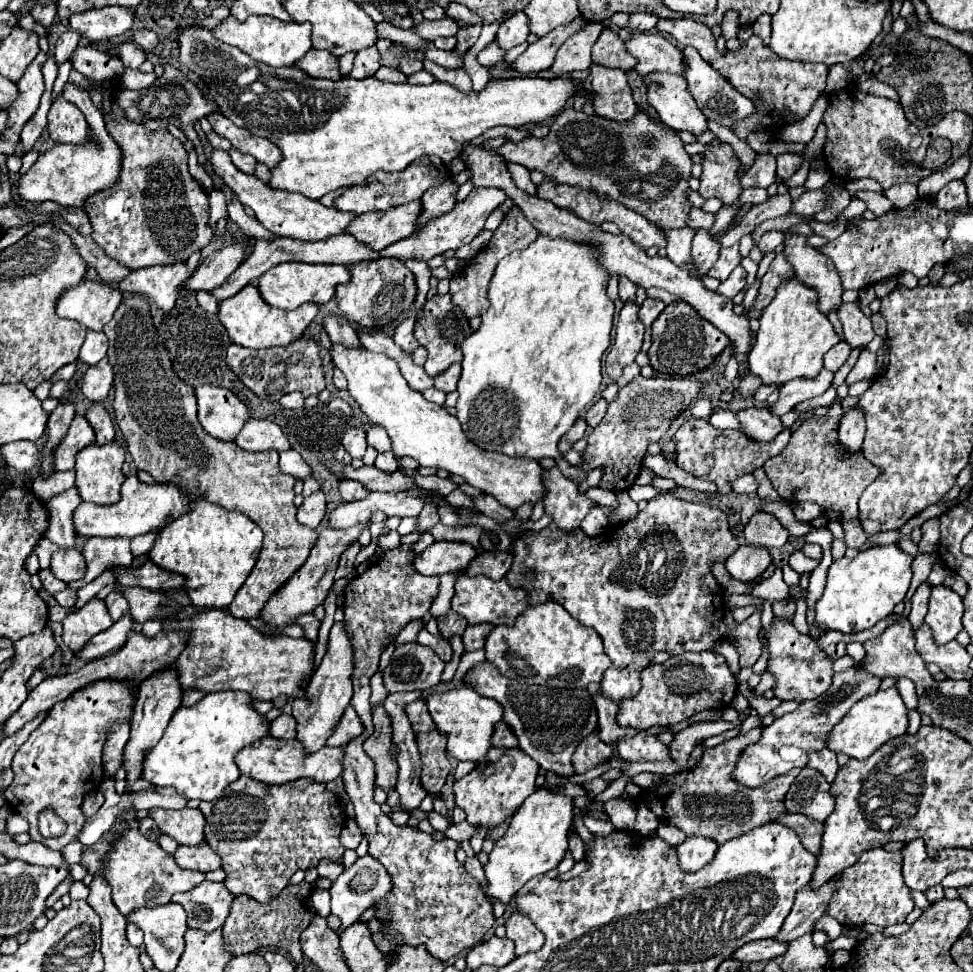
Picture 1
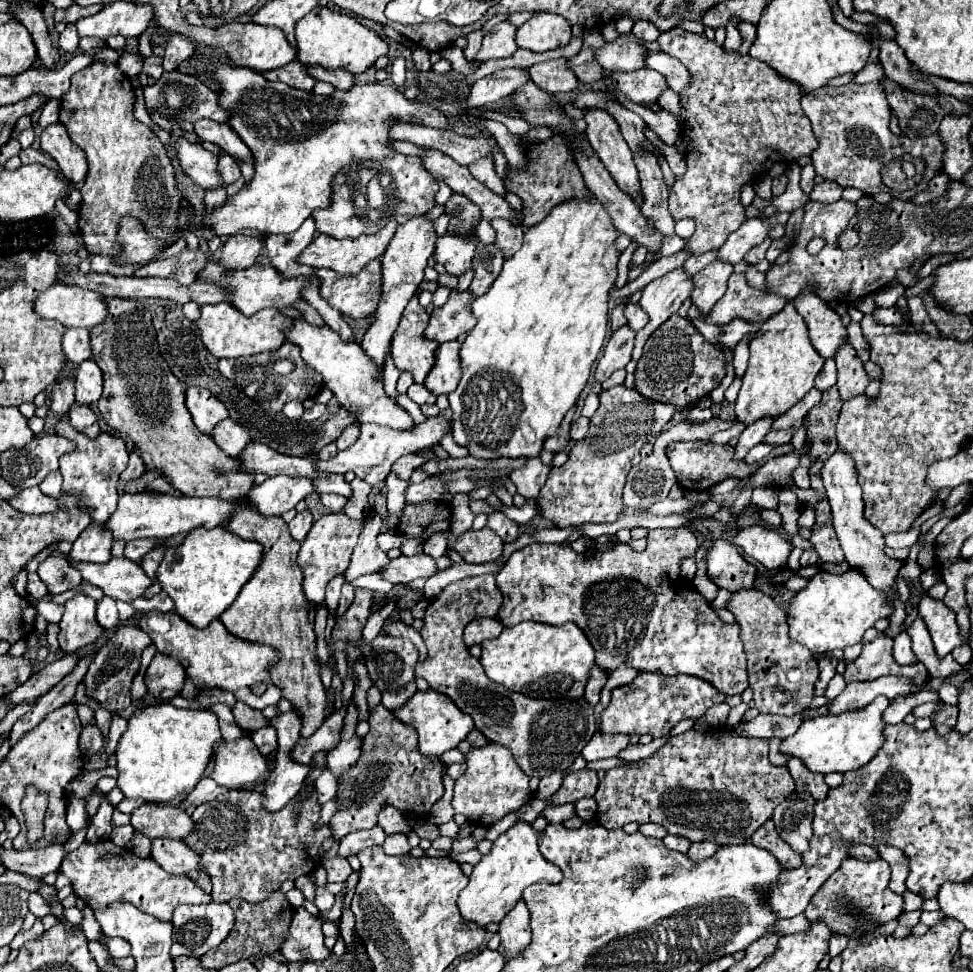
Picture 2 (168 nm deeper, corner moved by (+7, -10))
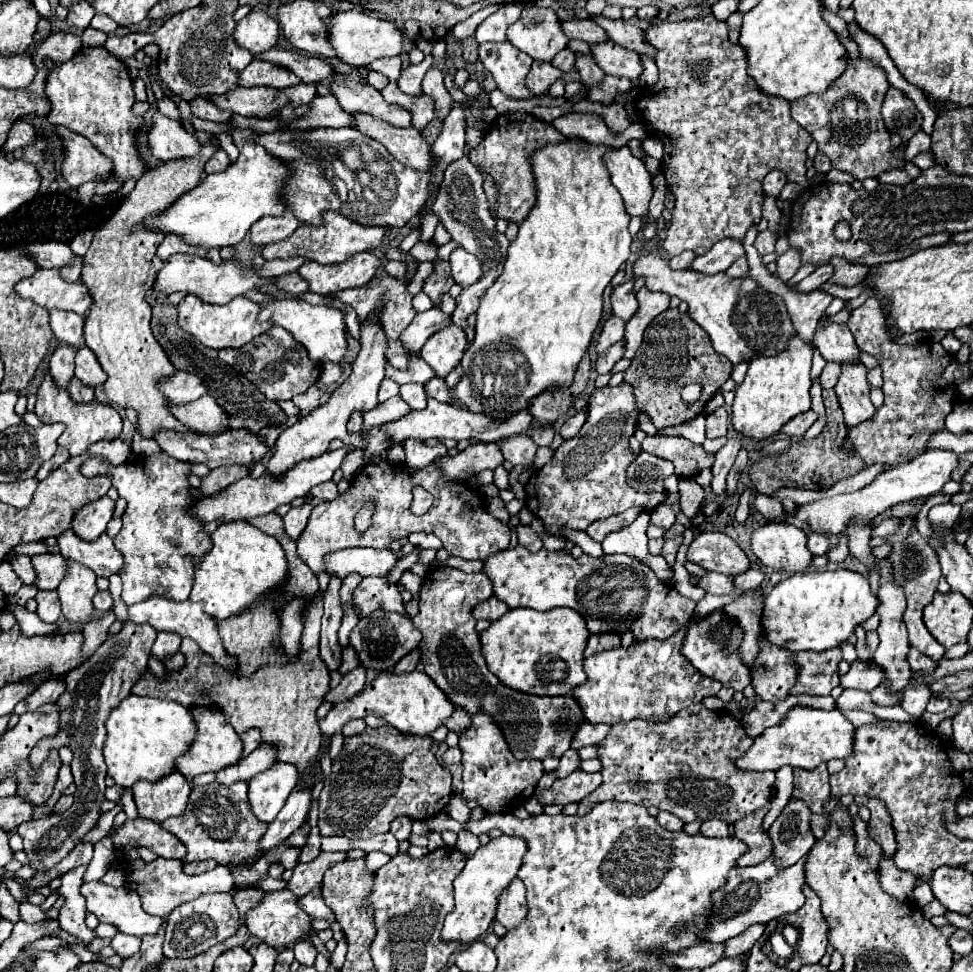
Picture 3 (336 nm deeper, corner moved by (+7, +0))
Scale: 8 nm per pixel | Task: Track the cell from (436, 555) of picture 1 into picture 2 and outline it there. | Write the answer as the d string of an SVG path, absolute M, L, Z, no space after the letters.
M417 554L417 556L399 556L391 560L383 570L383 578L393 584L407 584L417 578L429 578L437 574L435 558L429 554Z

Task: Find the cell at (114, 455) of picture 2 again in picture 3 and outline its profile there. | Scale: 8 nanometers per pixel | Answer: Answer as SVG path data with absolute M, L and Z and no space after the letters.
M47 372L39 390L37 390L37 404L35 404L35 414L39 420L59 420L65 424L63 434L59 436L59 446L67 448L71 452L71 456L83 454L91 444L99 442L99 440L113 440L119 436L121 432L121 416L117 414L115 408L111 408L109 404L101 404L97 400L87 402L87 404L77 404L71 400L69 392L63 388L57 388L57 384L53 382L51 374Z

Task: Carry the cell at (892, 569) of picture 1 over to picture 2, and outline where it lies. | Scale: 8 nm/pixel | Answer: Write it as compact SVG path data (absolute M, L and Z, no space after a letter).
M851 568L843 574L831 574L819 570L809 584L795 594L791 606L787 608L789 620L789 636L807 646L813 654L831 652L837 648L847 648L859 644L865 630L875 626L879 618L887 618L895 610L895 592L879 592L875 590L865 574L857 568Z

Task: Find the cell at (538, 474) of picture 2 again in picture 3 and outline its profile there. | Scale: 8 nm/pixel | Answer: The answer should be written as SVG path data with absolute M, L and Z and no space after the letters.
M519 434L519 436L503 438L501 440L501 452L503 452L505 460L511 462L513 466L523 464L529 474L535 470L533 468L533 458L535 458L535 452L537 452L537 444L529 436Z

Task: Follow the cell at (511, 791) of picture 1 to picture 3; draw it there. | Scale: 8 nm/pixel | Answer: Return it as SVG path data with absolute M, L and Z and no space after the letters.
M471 714L471 724L459 734L459 748L463 752L463 798L477 800L487 814L515 812L535 792L539 778L545 774L541 760L517 760L499 726L489 714Z

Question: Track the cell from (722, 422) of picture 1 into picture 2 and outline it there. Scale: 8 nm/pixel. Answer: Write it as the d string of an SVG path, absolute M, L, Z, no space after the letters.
M759 443L756 446L753 447L753 450L750 450L750 452L747 454L747 458L744 458L745 462L747 464L754 464L762 461L764 458L766 458L770 452L775 448L776 445L774 444L767 444L767 443Z

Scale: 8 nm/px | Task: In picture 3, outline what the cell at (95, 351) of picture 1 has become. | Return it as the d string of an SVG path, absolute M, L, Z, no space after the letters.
M53 308L49 310L49 324L57 340L67 342L69 346L75 348L83 346L83 316Z

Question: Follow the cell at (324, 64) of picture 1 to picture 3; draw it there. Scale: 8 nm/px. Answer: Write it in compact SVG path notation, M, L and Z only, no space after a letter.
M253 60L241 74L239 74L239 86L293 86L301 80L295 74L289 74L289 70L281 70L279 66L269 66L269 62Z

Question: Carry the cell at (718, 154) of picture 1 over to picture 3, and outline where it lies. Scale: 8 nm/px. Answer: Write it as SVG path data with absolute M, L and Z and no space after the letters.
M707 14L699 20L649 26L643 32L643 40L657 50L655 64L659 68L659 80L653 86L643 86L641 92L637 90L635 110L647 134L663 144L661 170L667 188L675 196L673 220L663 248L669 256L677 256L683 250L693 250L697 256L703 256L719 240L733 238L743 242L747 230L761 220L761 206L765 200L761 184L769 170L783 170L791 182L809 188L809 180L805 178L805 150L813 138L793 122L789 102L783 98L769 98L753 86L753 78L747 74L745 50L729 42L725 22L715 16Z

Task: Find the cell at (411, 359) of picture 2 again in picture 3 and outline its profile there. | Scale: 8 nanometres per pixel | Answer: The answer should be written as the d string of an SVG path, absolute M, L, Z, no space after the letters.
M383 274L381 278L373 278L371 282L367 282L365 286L359 286L359 288L349 288L349 290L341 290L337 294L337 298L343 302L343 304L349 304L355 312L357 312L357 318L359 322L363 322L369 314L373 314L373 310L377 312L377 320L387 336L387 362L395 368L401 368L405 370L407 364L409 364L409 354L405 354L405 348L401 346L401 332L409 326L409 322L415 318L415 310L411 308L411 294L407 292L407 286L405 282L401 282L399 278L393 278L389 274Z

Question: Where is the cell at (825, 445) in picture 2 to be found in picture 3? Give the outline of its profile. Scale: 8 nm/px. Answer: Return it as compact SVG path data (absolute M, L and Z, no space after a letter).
M823 390L823 404L827 412L827 426L825 430L813 440L801 440L801 444L793 444L783 456L765 456L751 464L749 480L759 494L771 494L781 488L801 488L801 490L827 490L837 480L845 476L853 476L865 468L865 462L845 446L849 430L841 418L841 408L837 406L835 390Z

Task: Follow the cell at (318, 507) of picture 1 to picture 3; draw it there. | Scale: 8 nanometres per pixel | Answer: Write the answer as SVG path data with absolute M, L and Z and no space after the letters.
M305 502L301 508L291 508L291 510L283 516L285 532L287 532L293 540L297 540L297 538L301 536L301 532L305 530L311 510L313 510L313 506L311 506L309 502Z

